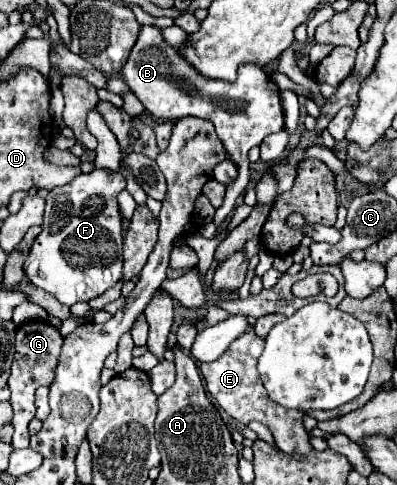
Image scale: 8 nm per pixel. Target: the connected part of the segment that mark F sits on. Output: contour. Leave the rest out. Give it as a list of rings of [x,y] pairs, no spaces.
[[[93,169],[49,191],[43,231],[27,255],[27,273],[39,275],[39,287],[61,303],[73,305],[99,297],[123,277],[123,229],[117,205],[121,189],[125,189],[125,177],[121,173],[111,175]]]

